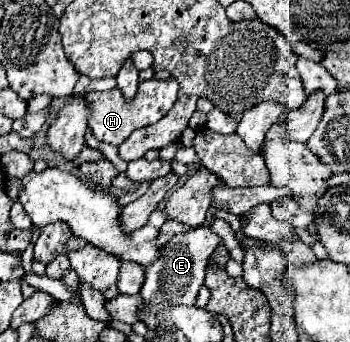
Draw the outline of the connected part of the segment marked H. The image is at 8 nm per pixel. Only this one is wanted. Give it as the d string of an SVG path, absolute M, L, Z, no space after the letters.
M170 76L166 80L150 78L146 82L140 82L138 94L130 102L124 102L122 92L118 88L112 88L106 92L90 92L88 98L90 98L90 106L92 106L92 118L90 118L92 136L100 142L120 146L134 130L158 122L174 106L176 92L178 92L178 82L174 76Z

